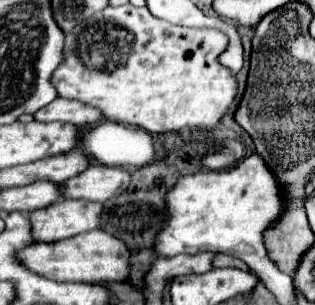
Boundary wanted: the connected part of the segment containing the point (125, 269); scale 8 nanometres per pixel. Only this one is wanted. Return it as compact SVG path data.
M103 230L85 232L51 244L33 244L19 252L19 260L23 260L29 270L55 282L125 282L131 272L131 250L123 240Z

